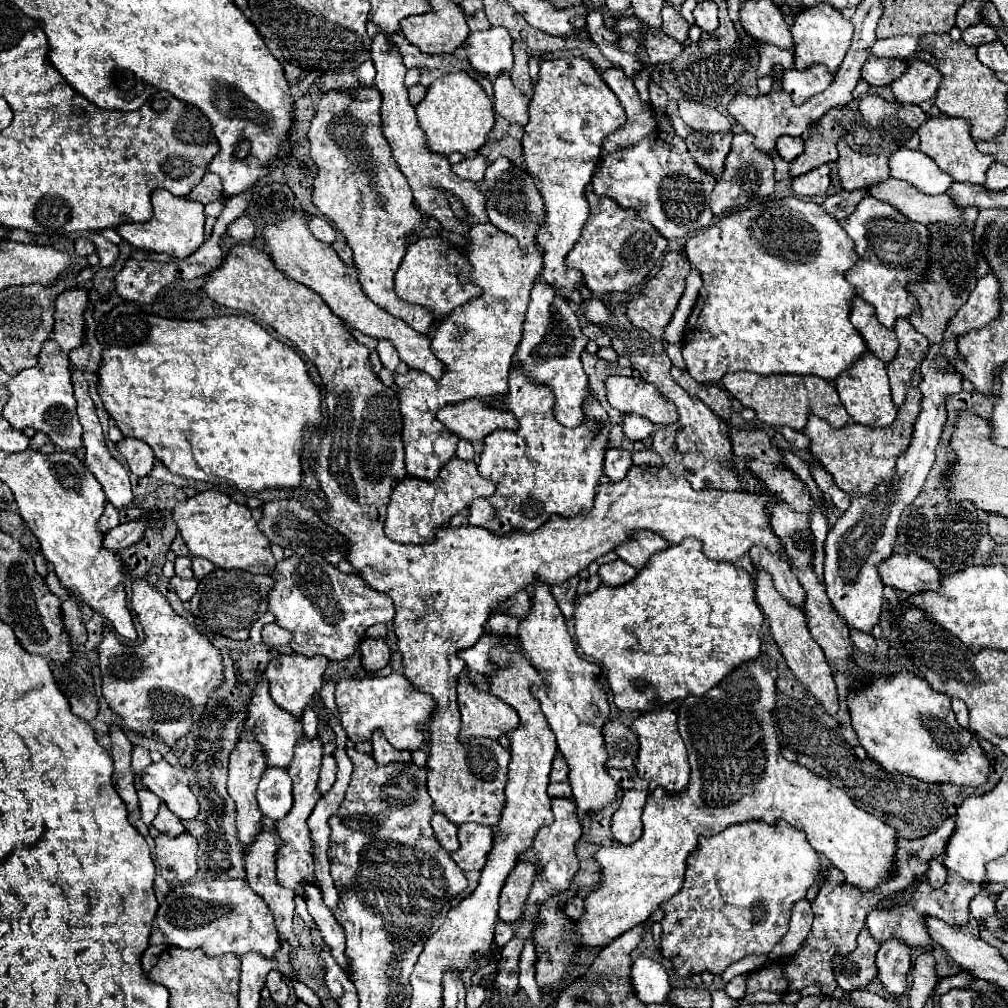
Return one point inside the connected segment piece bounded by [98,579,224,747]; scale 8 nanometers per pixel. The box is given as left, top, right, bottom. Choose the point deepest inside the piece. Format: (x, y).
(160, 688)

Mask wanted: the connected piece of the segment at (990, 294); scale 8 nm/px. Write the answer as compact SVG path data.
M994 273L978 279L978 285L970 293L968 301L958 309L946 327L944 341L956 341L958 335L972 331L974 327L986 327L1000 313L1002 301L1002 283Z

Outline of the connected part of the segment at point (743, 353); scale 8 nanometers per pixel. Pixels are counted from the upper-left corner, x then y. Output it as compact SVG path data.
M786 197L778 205L774 209L780 215L774 215L770 201L754 203L748 209L720 219L686 243L686 255L692 267L702 273L702 289L684 331L686 345L682 347L682 355L688 373L700 383L718 383L722 375L736 371L752 371L758 375L816 375L834 381L868 351L864 337L850 323L856 291L846 281L846 271L858 261L854 241L836 217L812 201Z

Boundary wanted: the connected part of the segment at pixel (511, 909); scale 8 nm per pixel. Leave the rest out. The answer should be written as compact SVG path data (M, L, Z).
M526 861L516 863L500 893L498 917L502 921L518 921L522 917L524 903L528 899L528 891L532 887L534 875L536 875L536 867L532 867L532 863Z

